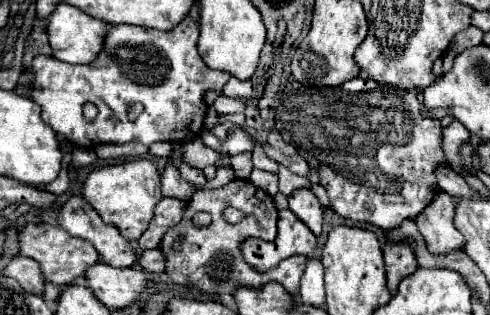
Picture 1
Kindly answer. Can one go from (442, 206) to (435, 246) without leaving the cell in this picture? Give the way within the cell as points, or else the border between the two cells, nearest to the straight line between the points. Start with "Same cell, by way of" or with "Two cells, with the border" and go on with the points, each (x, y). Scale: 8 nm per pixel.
Same cell, by way of (437, 224), (442, 245)

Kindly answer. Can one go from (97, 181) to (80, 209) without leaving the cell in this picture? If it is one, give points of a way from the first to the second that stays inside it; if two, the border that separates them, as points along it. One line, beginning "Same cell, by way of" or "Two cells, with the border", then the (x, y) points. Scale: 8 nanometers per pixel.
Two cells, with the border (81, 192), (104, 222), (116, 226), (126, 240), (134, 243)

